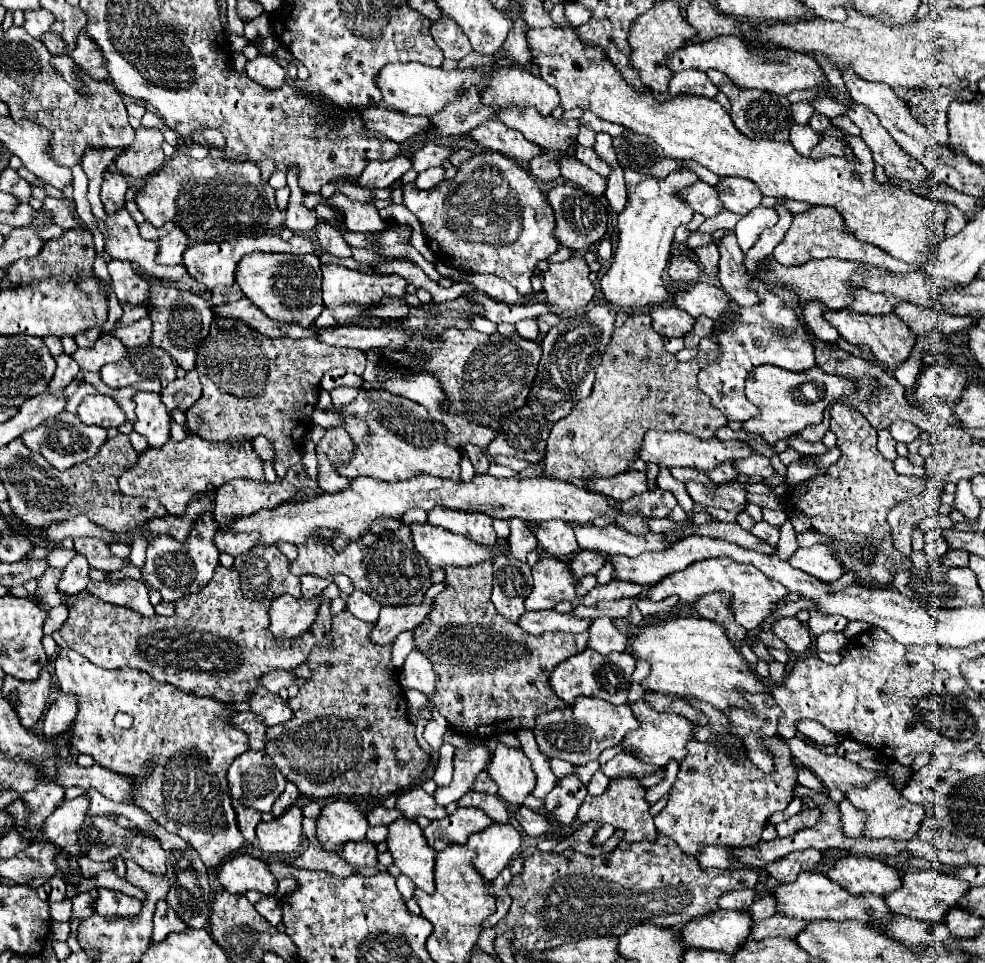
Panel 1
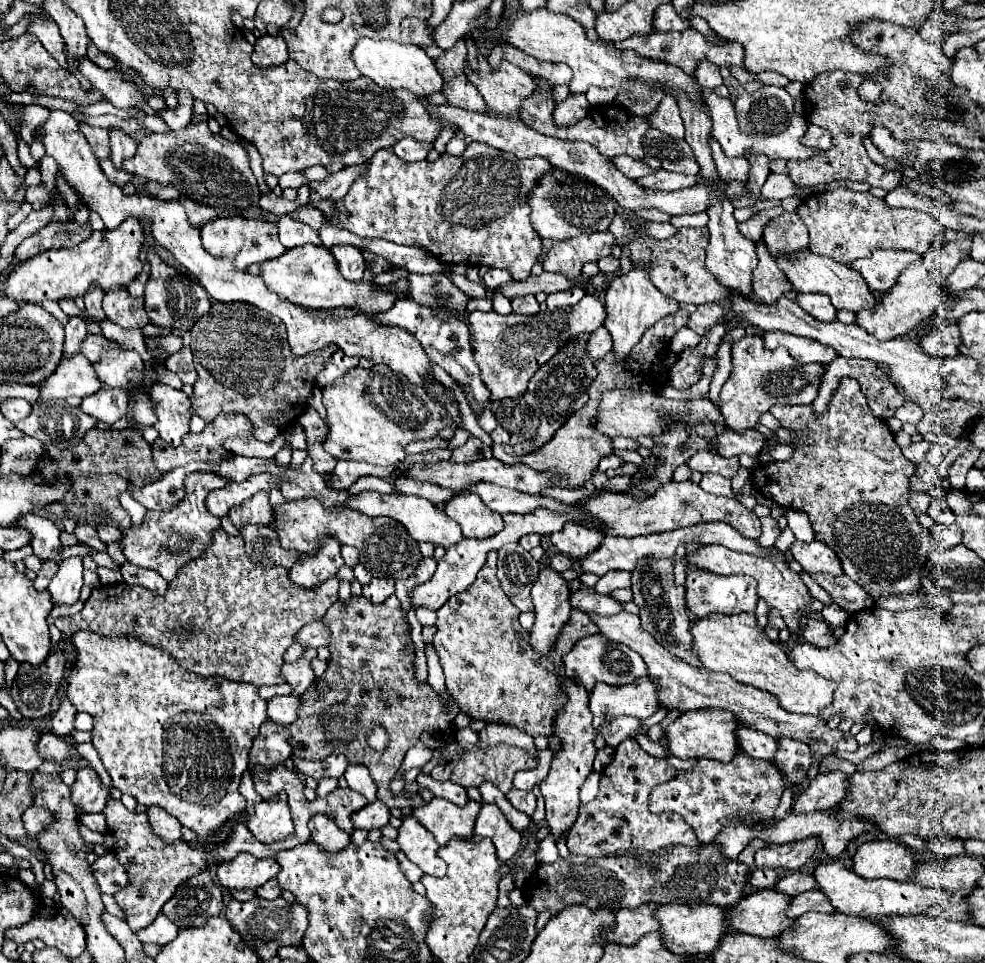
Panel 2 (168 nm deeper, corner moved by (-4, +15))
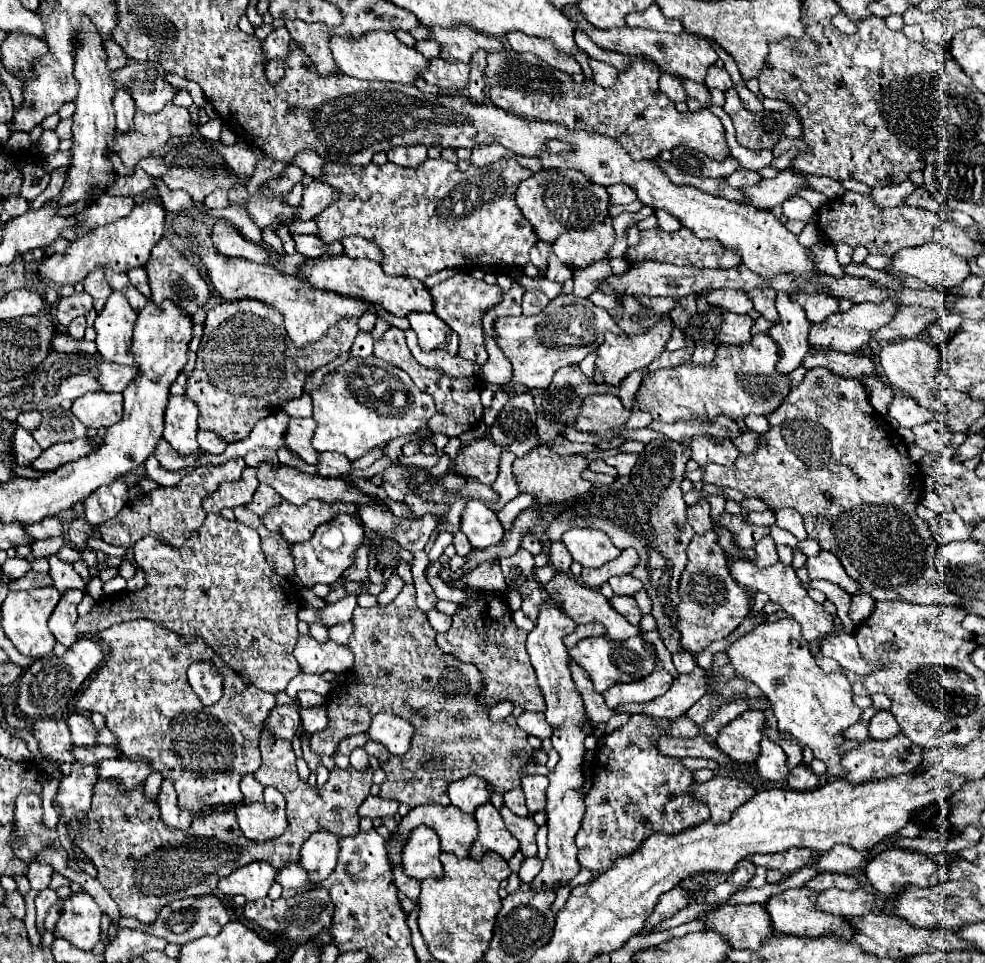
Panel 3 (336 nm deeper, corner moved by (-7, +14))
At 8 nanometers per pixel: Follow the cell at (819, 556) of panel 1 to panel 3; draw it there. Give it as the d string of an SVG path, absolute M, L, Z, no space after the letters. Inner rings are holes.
M822 550L818 556L808 558L806 568L808 568L810 578L820 578L820 580L834 582L848 594L858 594L860 592L860 584L846 574L844 566L840 564L840 560L832 552Z

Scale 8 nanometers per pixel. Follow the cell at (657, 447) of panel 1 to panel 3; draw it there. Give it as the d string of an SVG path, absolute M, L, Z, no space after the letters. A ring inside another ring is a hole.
M592 394L582 400L580 414L574 420L574 428L580 432L598 432L608 428L620 428L630 418L630 412L622 406L614 394Z

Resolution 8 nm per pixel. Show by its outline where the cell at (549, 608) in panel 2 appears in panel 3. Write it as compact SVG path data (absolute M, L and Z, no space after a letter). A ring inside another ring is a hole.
M550 600L546 606L542 606L542 612L538 616L538 622L534 626L534 630L528 634L528 654L532 658L532 666L536 670L538 676L538 684L540 690L544 694L546 700L546 720L556 726L554 728L554 736L552 736L552 746L554 750L560 754L560 762L556 764L556 768L548 774L548 806L546 806L546 816L548 816L548 856L544 860L542 870L538 872L538 876L532 880L530 888L532 890L556 890L558 884L566 884L570 882L578 872L580 872L580 864L578 864L578 848L574 842L574 836L580 828L582 816L584 816L584 794L580 792L580 786L584 784L584 776L580 772L582 760L584 760L584 738L592 732L588 722L586 722L586 708L584 702L572 682L570 676L570 666L568 666L568 650L564 646L564 636L570 634L570 630L576 628L576 624L566 616L560 614L560 608L554 606L554 602Z

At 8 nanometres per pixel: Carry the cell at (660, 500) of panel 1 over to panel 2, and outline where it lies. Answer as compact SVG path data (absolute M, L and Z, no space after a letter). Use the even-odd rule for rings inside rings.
M613 477L605 483L605 489L607 491L617 491L617 493L623 493L623 491L629 491L631 489L631 479L629 477Z

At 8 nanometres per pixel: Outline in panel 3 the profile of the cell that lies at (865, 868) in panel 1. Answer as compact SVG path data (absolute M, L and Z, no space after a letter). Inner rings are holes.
M888 848L866 866L870 884L882 894L898 894L906 886L928 888L946 882L946 870L924 854Z

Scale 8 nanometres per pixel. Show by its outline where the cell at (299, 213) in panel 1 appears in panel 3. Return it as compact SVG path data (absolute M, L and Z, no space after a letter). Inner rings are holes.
M300 234L300 236L294 236L294 242L296 242L296 250L308 258L314 258L314 256L332 256L332 254L344 254L344 246L342 242L336 242L336 244L326 244L322 242L320 238L316 238L314 234Z

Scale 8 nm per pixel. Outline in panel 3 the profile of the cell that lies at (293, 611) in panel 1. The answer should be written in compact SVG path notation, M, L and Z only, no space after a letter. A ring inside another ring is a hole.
M338 514L330 522L320 524L312 538L306 542L296 542L290 546L290 554L296 564L296 576L306 584L306 588L312 588L312 584L332 584L336 582L344 570L354 562L358 546L364 542L364 526L360 518L350 514Z

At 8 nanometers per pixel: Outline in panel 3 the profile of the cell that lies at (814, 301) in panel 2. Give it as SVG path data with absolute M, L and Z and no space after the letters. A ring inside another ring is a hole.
M802 292L802 294L790 294L790 298L792 298L792 302L798 302L804 308L808 322L812 322L812 324L820 322L820 318L828 318L828 314L838 312L838 300L828 294Z

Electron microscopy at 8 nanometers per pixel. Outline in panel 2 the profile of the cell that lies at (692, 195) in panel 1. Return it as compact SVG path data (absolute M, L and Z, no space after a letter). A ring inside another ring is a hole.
M655 171L649 173L645 177L639 179L641 185L651 187L651 189L663 189L663 191L677 191L677 189L685 189L685 187L695 187L697 185L697 177L689 177L689 175L677 175L671 171Z

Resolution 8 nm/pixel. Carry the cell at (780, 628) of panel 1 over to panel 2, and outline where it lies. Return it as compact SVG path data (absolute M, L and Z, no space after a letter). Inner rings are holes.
M809 619L803 629L801 629L801 635L807 643L811 645L817 645L817 647L829 647L829 645L835 645L835 637L831 633L831 629L827 627L827 623L819 621L819 619Z

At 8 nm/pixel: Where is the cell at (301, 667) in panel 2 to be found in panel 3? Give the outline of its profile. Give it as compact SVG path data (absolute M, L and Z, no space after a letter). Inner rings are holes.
M298 636L294 656L298 658L306 674L324 674L324 672L348 672L354 664L354 654L348 646L326 640L320 644L312 636Z

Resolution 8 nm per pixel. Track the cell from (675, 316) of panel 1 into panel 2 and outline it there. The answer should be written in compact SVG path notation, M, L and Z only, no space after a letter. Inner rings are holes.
M705 303L705 305L699 305L695 313L689 315L687 325L689 325L689 329L693 329L695 333L705 335L705 331L707 331L711 325L723 321L725 315L727 315L727 309L725 309L725 307L721 307L721 305L717 305L717 303Z

